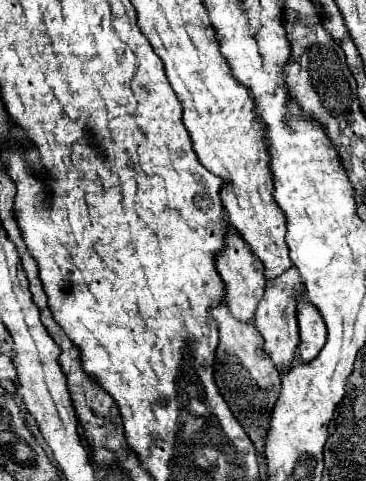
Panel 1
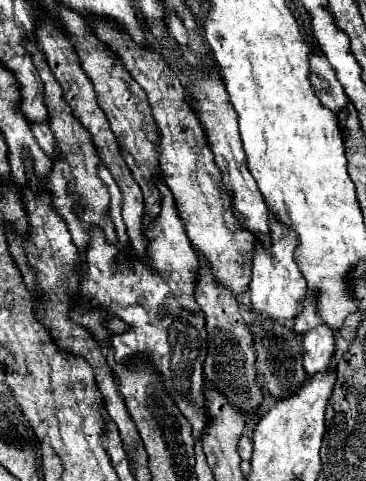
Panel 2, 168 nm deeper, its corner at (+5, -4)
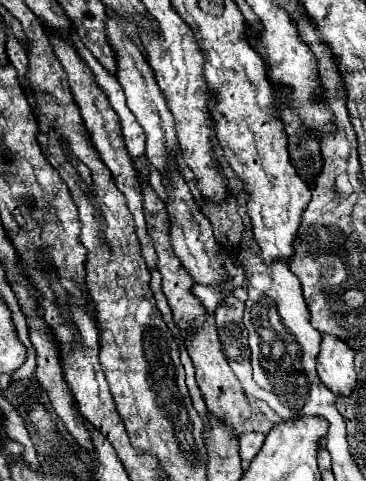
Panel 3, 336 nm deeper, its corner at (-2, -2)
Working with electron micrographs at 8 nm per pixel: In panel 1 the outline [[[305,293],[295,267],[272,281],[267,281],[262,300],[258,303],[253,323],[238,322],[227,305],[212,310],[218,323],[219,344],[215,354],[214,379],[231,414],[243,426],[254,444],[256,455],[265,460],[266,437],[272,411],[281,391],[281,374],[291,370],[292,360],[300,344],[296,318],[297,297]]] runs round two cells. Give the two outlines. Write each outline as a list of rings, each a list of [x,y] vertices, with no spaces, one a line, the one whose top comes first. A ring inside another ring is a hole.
[[[292,267],[282,276],[266,282],[263,298],[255,311],[253,324],[264,337],[264,352],[270,357],[279,373],[291,370],[294,354],[300,344],[296,318],[297,297],[300,293],[305,293],[303,282],[298,270]]]
[[[227,305],[220,306],[211,313],[218,323],[220,338],[215,354],[214,379],[231,414],[254,444],[256,455],[265,460],[266,437],[272,411],[281,391],[281,374],[264,352],[264,337],[253,323],[238,322]]]

